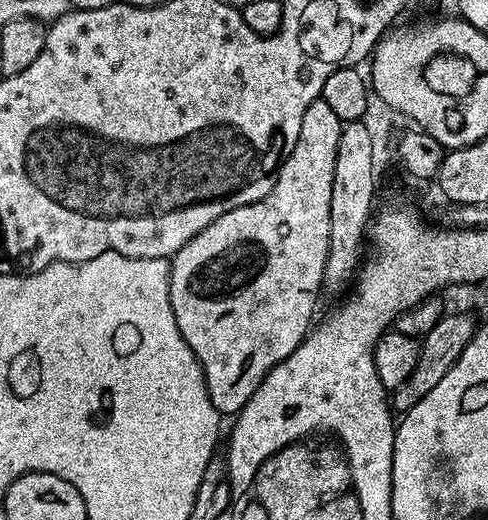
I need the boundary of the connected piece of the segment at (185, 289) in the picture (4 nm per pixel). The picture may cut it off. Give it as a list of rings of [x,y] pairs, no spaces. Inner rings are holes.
[[[316,100],[306,107],[306,115],[302,115],[302,131],[298,131],[298,143],[294,143],[294,151],[280,165],[280,170],[276,172],[276,182],[270,191],[262,199],[250,203],[246,207],[238,207],[234,211],[226,211],[214,223],[210,223],[194,239],[187,241],[179,251],[170,259],[168,266],[168,278],[170,279],[170,307],[174,311],[174,319],[178,323],[178,331],[182,331],[182,339],[194,351],[198,363],[204,372],[206,387],[210,395],[210,403],[221,415],[235,415],[258,391],[262,379],[282,359],[289,357],[302,343],[302,339],[313,328],[312,312],[316,309],[316,300],[322,297],[322,286],[324,283],[324,272],[326,271],[326,259],[328,258],[328,248],[330,247],[330,187],[334,183],[334,159],[338,159],[338,141],[342,123],[338,115],[326,104],[325,101]]]

